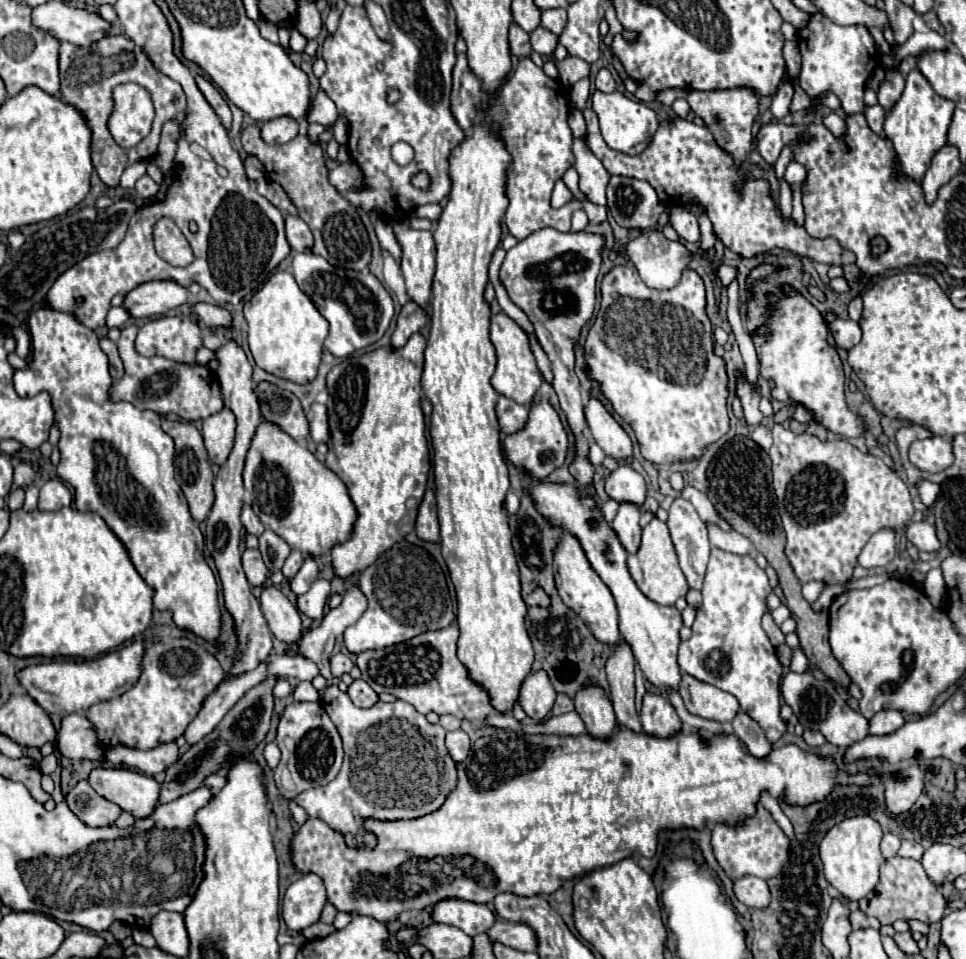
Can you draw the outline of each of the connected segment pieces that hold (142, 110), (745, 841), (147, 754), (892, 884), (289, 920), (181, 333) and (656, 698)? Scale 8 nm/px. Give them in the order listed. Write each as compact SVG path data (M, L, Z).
M122 83L114 89L114 111L108 119L108 131L120 147L134 147L142 135L150 133L154 105L150 93L138 83Z
M758 805L758 811L754 817L748 817L734 827L718 823L712 829L714 855L720 867L726 871L726 875L732 881L742 875L756 875L762 879L776 877L784 861L788 859L788 845L790 845L788 837L784 835L784 831L778 827L778 823L772 819L772 815L762 805Z
M164 743L150 751L142 751L142 749L118 745L118 747L110 747L106 751L106 759L114 765L126 765L126 767L138 769L146 775L154 775L154 773L164 771L178 759L178 747L176 747L176 743Z
M898 855L882 863L878 885L860 901L860 909L866 915L876 917L882 925L892 925L896 919L920 919L930 925L944 917L944 907L946 899L928 879L922 863Z
M304 875L292 883L282 899L282 919L292 931L302 931L318 921L326 905L326 889L318 875Z
M188 315L160 317L140 327L135 348L140 355L146 357L162 355L178 363L194 365L196 351L202 347L202 337L199 337L199 333L198 323Z
M658 693L644 695L640 721L648 735L658 735L658 737L670 737L682 727L682 721L674 711L674 707L670 705L670 701Z

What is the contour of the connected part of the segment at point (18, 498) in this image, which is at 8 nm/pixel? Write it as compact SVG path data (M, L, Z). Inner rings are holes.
M18 487L18 489L14 489L14 491L8 495L8 509L10 509L10 511L16 511L16 509L22 507L22 503L24 503L24 489Z

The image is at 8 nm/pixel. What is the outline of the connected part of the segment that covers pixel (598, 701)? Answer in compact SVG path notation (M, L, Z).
M584 683L574 695L574 705L586 725L586 731L592 737L606 739L612 735L616 717L614 717L612 701L602 687L598 687L596 683Z

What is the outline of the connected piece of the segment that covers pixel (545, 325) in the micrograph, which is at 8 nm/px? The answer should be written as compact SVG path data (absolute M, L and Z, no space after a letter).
M540 229L536 233L532 233L530 237L526 237L524 241L520 241L518 245L514 245L502 265L500 265L500 281L502 285L506 287L510 299L514 305L518 305L530 319L530 323L534 325L534 331L536 331L536 337L538 337L538 343L542 345L542 349L546 351L546 355L550 357L550 363L552 363L552 373L554 373L554 381L552 381L552 387L558 395L558 401L560 401L560 407L566 415L566 421L574 433L574 463L570 463L570 473L572 477L584 487L584 495L592 497L596 501L596 505L600 507L598 503L598 497L596 497L596 489L592 485L592 477L594 477L594 467L590 463L590 457L588 457L588 437L584 435L584 427L586 427L586 417L584 417L584 401L582 401L582 395L580 395L580 383L578 383L578 377L574 373L574 345L580 337L580 329L588 323L588 319L592 317L594 313L594 303L596 303L596 277L600 273L600 251L604 249L604 239L600 235L594 235L594 233L586 233L586 231L580 231L580 233L560 233L560 231L554 231L554 229Z

